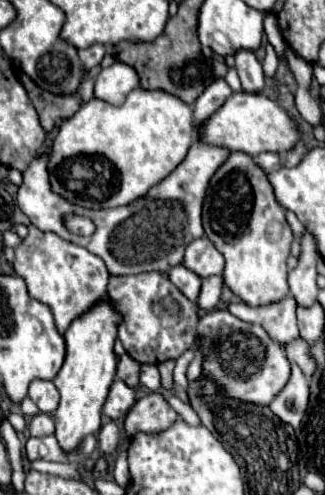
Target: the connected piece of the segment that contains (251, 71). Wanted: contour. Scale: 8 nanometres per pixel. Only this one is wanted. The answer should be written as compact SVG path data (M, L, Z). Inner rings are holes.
M244 49L236 51L234 57L236 57L236 69L238 69L238 75L242 81L242 89L250 91L250 93L262 91L266 77L264 77L262 63L258 61L258 57L252 51L244 51Z

